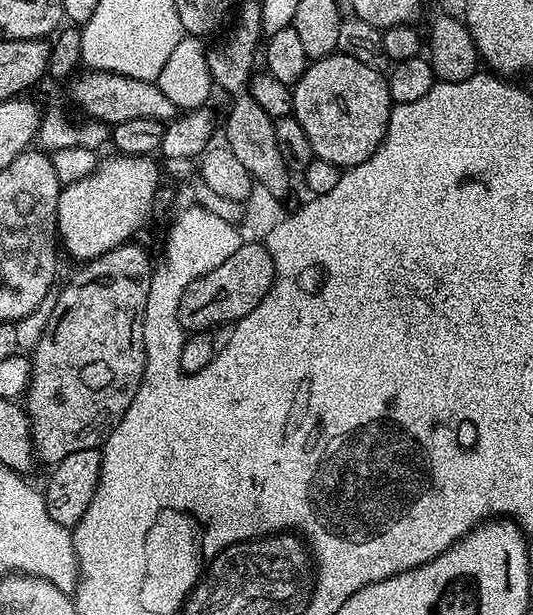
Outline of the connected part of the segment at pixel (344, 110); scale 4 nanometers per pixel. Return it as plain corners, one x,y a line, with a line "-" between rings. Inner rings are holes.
334,54
326,56
324,60
314,60
309,69
299,78
299,82
292,85
293,108
291,115
297,119
299,126
307,133
311,141
311,150
314,157
323,162
331,162
339,169
354,168
357,164
367,162
371,154
385,140
389,129
389,81
382,73
375,71
371,66
363,66
363,62
355,62
355,58

